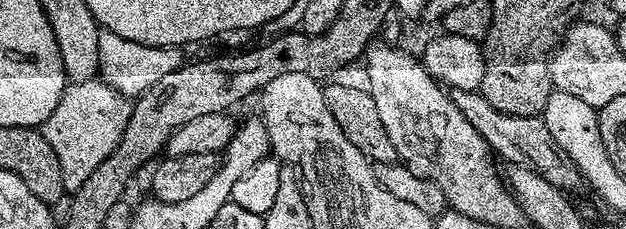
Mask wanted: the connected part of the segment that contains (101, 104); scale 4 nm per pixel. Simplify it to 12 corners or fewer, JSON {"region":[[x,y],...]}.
{"region":[[102,79],[69,82],[40,130],[63,189],[117,148],[131,100]]}

